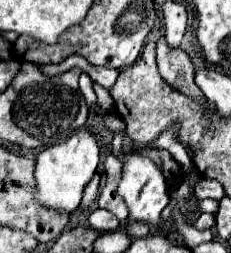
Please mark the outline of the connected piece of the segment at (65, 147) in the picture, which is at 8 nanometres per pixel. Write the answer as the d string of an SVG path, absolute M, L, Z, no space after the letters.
M80 129L72 137L68 137L60 145L52 145L46 151L38 153L38 163L36 163L36 183L38 183L38 193L36 201L44 203L46 207L52 209L66 209L74 211L80 201L82 201L82 191L86 183L92 179L98 167L98 153L100 147L96 143L96 137L90 131Z

